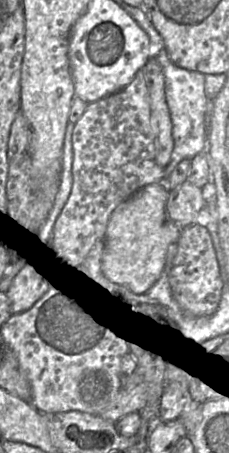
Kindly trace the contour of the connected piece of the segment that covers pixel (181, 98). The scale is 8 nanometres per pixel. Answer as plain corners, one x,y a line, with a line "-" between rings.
162,46
154,48
152,56
158,59
163,69
166,100
173,124
174,148
169,163
164,167
167,178
181,160
191,159
196,154
206,152
208,133
206,116
209,116
211,101
205,93
205,75
203,73
175,65

